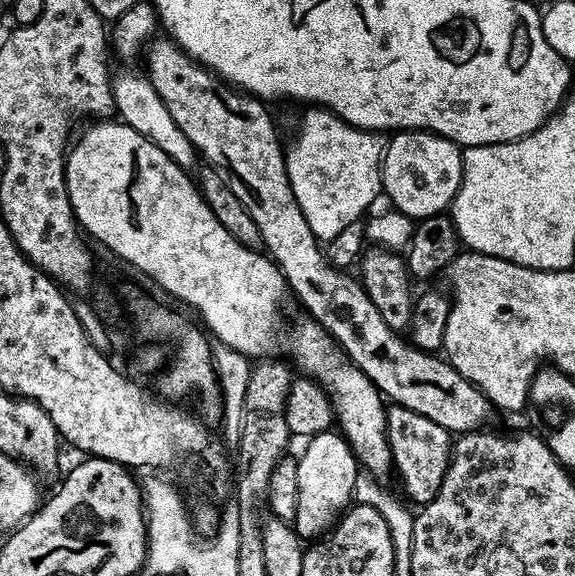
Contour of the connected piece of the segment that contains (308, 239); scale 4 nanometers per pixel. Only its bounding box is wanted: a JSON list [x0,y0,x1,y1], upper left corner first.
[143,40,491,434]

